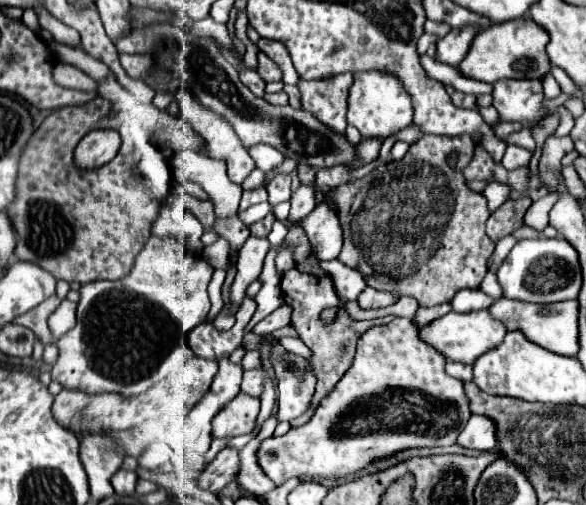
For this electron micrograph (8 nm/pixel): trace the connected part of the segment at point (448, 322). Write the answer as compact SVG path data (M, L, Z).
M487 309L483 311L473 311L473 313L447 313L445 317L433 321L427 327L421 327L421 339L441 351L449 361L459 361L459 363L475 363L483 353L495 349L503 337L505 337L505 325L489 315Z

